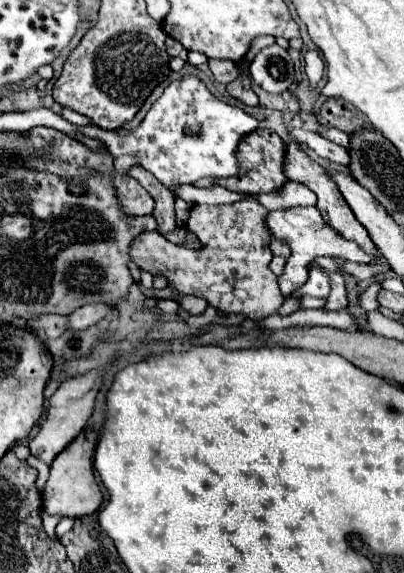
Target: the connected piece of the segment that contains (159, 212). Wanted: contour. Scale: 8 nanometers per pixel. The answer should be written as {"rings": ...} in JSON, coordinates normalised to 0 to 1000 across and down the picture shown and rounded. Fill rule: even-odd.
{"rings":[[[327,291],[322,309],[332,309],[337,316],[347,316],[351,326],[361,326],[361,333],[381,344],[386,361],[381,361],[381,382],[391,389],[391,407],[421,407],[436,400],[436,382],[431,382],[431,340],[421,330],[401,326],[391,312],[381,312],[381,305],[351,291]]]}

